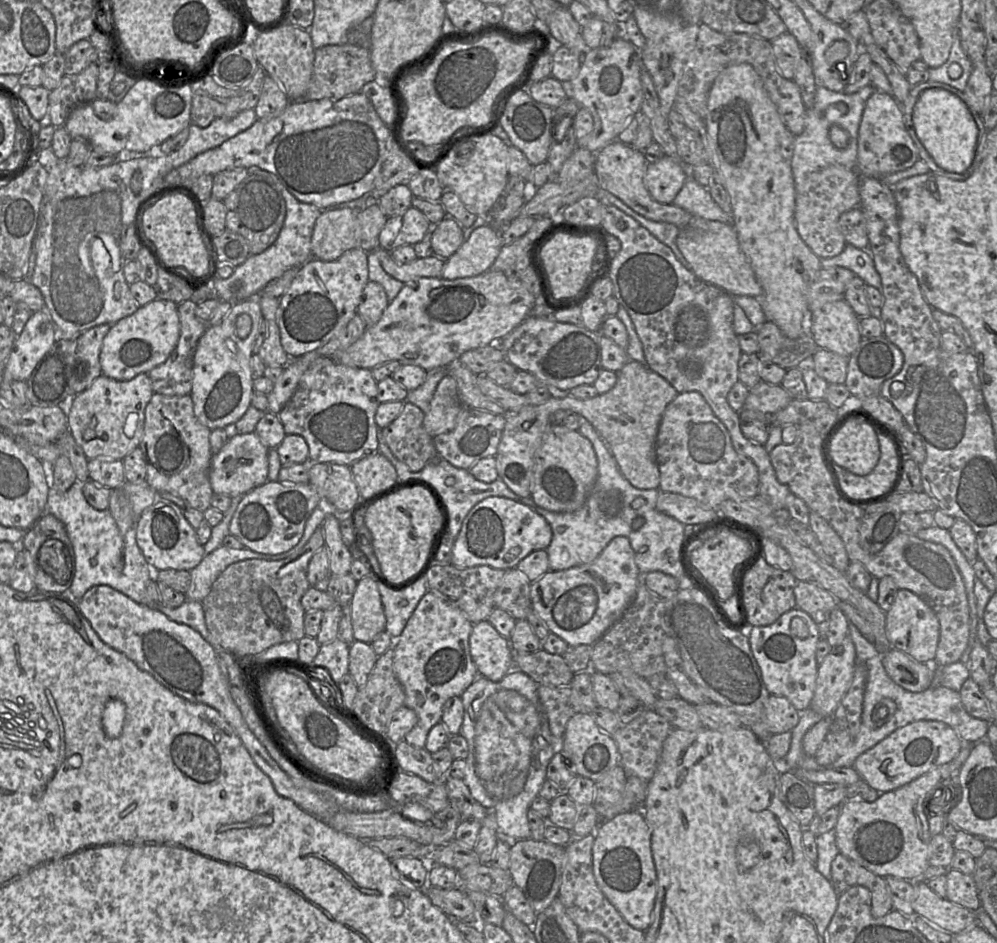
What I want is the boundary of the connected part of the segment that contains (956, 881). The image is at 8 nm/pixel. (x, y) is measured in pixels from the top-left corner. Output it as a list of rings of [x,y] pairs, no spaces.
[[[952,869],[946,874],[946,879],[945,898],[947,900],[974,912],[981,910],[981,903],[972,875]]]

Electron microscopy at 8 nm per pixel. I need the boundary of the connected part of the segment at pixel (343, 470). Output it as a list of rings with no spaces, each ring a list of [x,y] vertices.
[[[313,463],[309,471],[309,484],[341,512],[356,514],[367,505],[367,499],[361,498],[347,465]]]

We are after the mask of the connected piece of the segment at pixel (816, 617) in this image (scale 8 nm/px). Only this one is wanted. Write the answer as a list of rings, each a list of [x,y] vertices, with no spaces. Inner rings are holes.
[[[798,581],[794,595],[796,608],[809,614],[817,624],[825,622],[839,603],[828,591],[808,582]]]

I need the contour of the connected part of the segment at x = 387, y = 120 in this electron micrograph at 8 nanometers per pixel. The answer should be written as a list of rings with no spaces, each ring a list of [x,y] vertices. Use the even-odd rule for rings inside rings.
[[[372,81],[365,84],[360,93],[370,100],[375,111],[387,126],[392,122],[398,126],[402,124],[405,118],[405,103],[397,86],[382,85]]]

